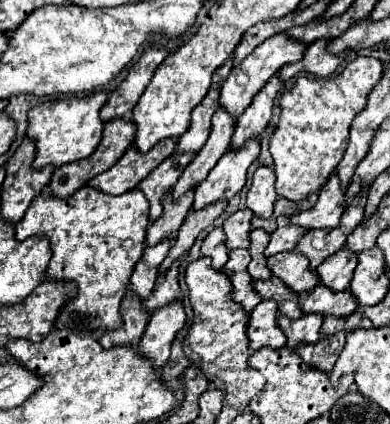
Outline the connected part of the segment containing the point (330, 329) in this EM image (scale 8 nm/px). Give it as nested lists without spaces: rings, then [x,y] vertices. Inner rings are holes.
[[[324,320],[322,324],[322,336],[334,336],[342,330],[348,330],[348,320]]]

